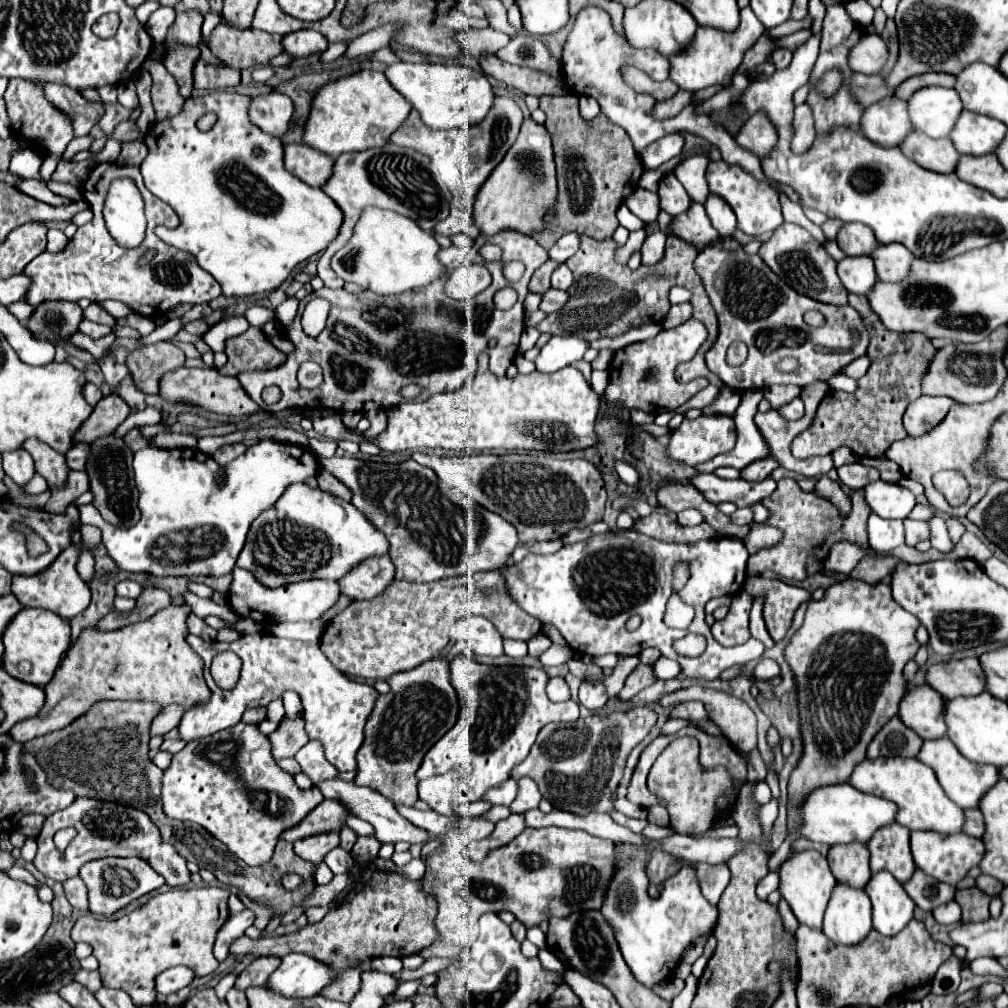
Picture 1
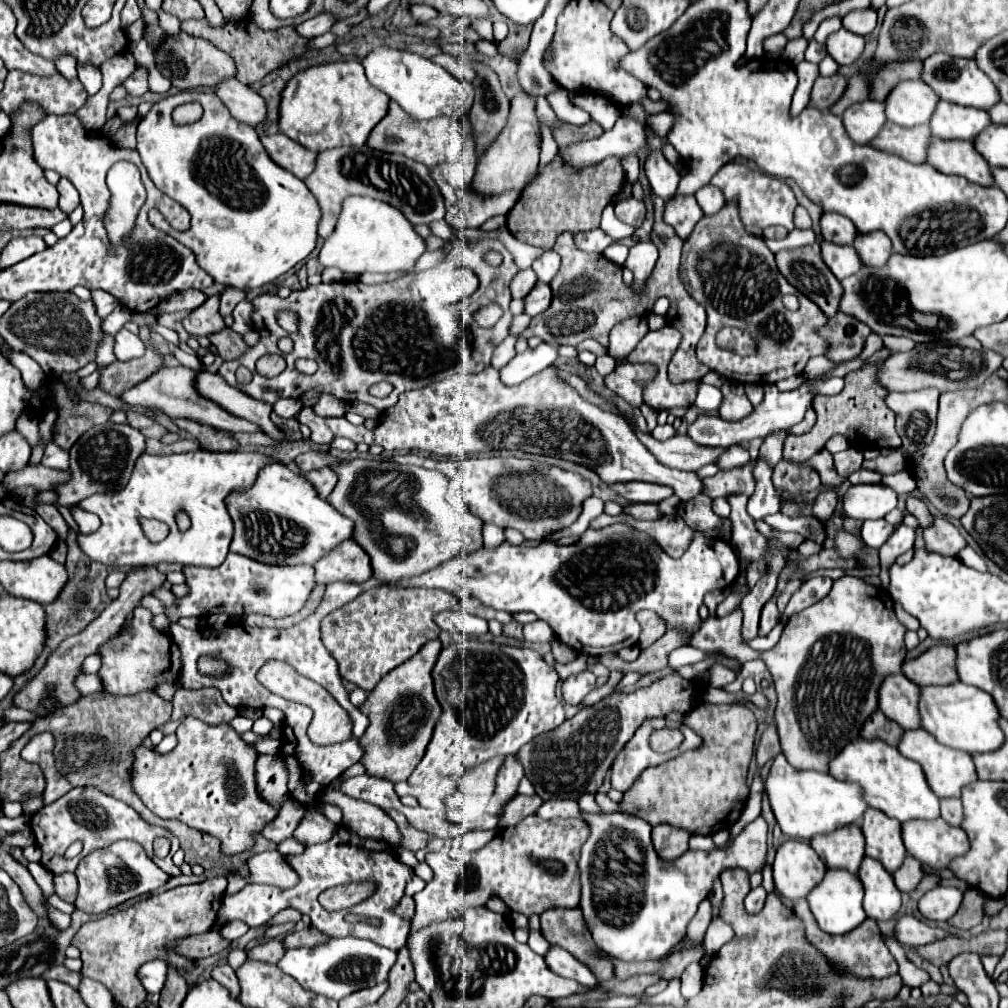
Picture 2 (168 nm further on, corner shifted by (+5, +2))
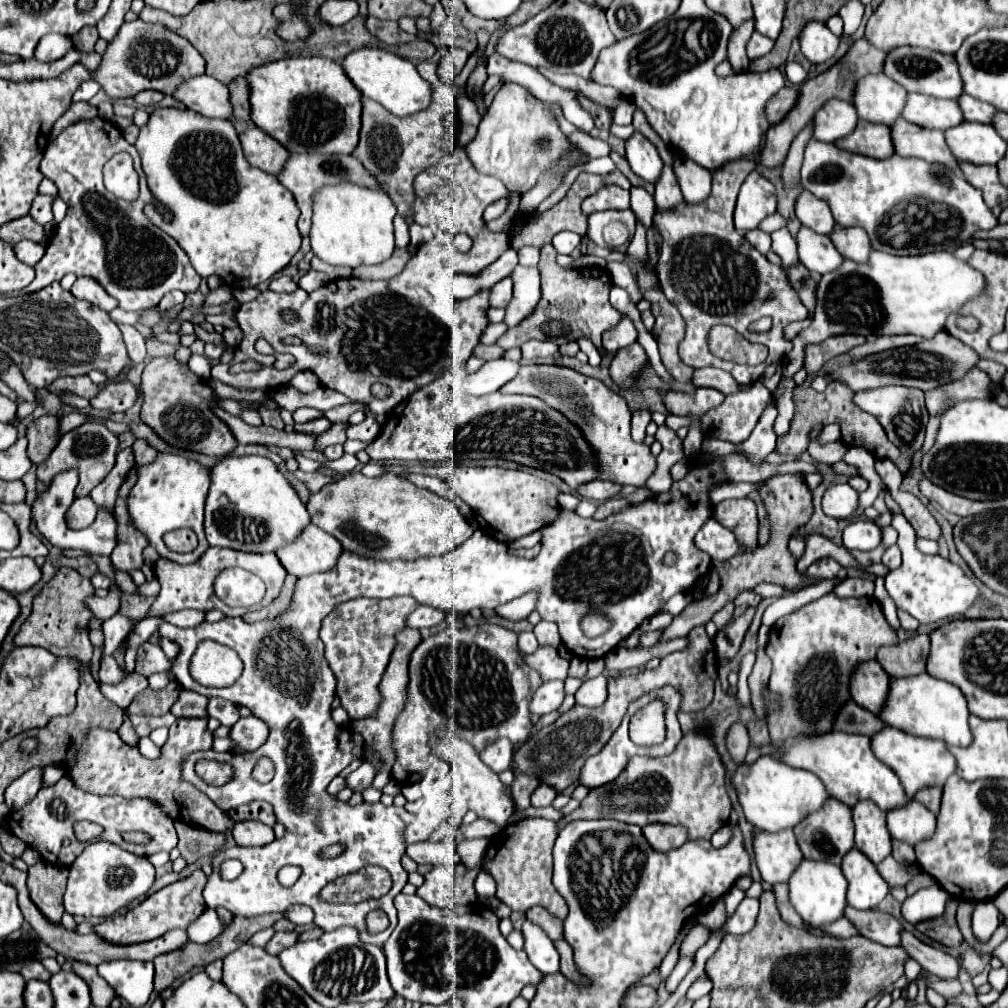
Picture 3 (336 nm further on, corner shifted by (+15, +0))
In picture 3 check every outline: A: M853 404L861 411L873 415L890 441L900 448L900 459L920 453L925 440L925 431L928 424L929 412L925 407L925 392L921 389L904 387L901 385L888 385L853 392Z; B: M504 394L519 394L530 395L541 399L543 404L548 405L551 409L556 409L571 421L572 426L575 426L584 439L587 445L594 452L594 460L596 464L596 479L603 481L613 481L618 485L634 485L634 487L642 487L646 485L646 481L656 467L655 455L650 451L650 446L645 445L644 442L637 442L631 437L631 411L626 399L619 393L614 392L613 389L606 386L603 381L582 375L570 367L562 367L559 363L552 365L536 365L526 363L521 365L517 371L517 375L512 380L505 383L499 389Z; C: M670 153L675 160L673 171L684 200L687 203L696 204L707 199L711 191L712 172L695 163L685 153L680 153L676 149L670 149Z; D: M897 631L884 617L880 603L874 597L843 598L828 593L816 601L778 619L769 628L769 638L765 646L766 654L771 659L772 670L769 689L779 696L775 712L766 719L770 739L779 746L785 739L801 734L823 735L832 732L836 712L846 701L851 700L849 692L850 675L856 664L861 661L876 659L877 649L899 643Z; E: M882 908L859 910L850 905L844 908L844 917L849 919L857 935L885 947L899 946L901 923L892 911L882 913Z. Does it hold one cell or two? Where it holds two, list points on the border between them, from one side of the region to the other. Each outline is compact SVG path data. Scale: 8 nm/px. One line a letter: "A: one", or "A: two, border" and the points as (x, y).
A: one
B: one
C: one
D: one
E: one

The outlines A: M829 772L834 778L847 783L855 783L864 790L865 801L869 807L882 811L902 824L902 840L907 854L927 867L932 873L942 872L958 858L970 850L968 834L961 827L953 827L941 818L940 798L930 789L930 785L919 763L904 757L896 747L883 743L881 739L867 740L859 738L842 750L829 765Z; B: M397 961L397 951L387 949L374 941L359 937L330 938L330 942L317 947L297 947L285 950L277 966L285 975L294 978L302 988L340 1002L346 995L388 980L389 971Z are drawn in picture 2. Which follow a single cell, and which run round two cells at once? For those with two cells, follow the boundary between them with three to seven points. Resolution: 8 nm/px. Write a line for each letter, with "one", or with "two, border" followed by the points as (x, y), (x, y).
A: two, border (940, 818), (932, 820), (910, 819), (901, 823)
B: one

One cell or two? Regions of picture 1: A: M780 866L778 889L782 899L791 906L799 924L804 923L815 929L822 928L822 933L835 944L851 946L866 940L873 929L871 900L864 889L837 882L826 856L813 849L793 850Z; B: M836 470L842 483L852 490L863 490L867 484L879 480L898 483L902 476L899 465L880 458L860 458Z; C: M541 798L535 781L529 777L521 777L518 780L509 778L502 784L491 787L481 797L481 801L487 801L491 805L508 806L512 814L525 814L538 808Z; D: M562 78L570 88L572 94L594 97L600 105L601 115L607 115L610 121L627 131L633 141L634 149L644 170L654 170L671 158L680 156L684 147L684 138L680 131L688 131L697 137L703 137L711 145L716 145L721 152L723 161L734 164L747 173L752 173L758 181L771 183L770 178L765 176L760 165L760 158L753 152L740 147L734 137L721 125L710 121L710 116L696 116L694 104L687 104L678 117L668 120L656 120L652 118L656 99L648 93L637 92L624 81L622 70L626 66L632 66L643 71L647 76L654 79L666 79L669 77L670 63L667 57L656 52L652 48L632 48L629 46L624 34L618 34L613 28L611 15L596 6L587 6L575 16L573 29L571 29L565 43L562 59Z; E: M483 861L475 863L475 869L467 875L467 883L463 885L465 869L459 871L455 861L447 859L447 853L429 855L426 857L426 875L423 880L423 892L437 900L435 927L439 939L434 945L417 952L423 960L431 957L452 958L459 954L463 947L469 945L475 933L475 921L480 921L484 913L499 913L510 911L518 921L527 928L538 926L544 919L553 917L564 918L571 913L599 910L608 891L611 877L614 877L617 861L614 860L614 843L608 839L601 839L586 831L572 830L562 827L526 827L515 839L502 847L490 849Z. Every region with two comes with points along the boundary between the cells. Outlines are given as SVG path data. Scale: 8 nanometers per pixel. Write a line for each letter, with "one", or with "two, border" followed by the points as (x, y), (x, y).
A: two, border (838, 882), (830, 892), (822, 916), (822, 927)
B: two, border (859, 459), (862, 464), (875, 467), (879, 472), (880, 479)
C: two, border (518, 780), (514, 799), (507, 805)
D: two, border (678, 132), (670, 132), (661, 136), (638, 152)
E: one

